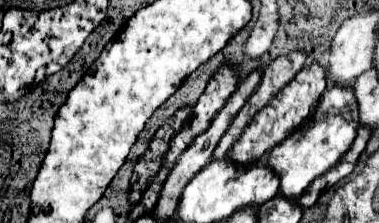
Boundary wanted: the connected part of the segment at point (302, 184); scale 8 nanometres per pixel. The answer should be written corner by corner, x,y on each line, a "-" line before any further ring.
336,84
330,90
326,90
320,98
314,118
306,126
296,130
292,136
288,136
284,142
274,146
274,150
268,154
266,160
268,166
276,170
280,176
280,194
284,194
290,200
302,196
314,178
322,176
332,166
336,166
340,156
354,142
358,128
360,128
358,102
352,86

